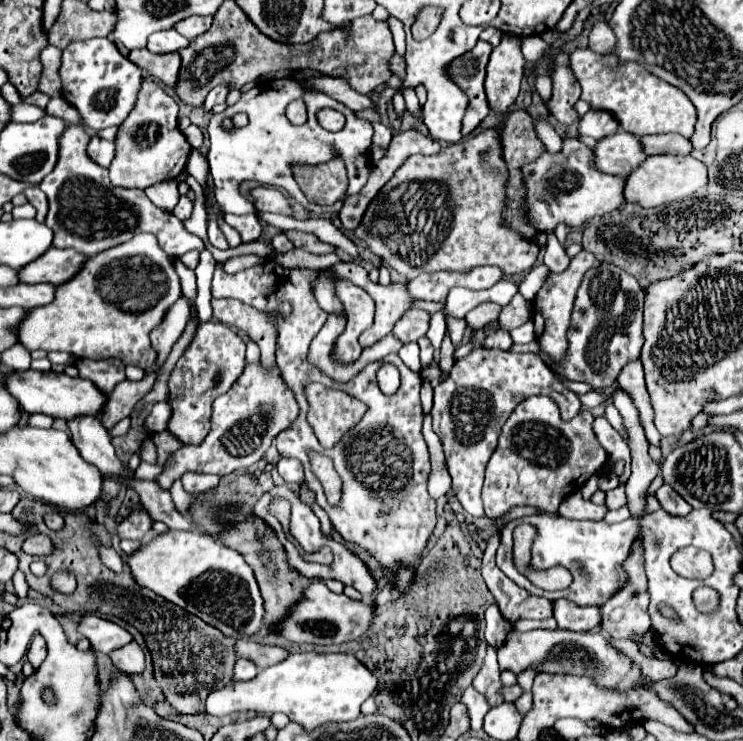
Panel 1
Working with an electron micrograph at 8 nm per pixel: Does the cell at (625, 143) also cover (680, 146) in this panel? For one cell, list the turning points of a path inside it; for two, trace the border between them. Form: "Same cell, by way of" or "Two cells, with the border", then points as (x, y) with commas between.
Two cells, with the border (638, 137), (639, 142), (641, 143), (641, 146), (643, 147), (643, 150), (645, 151), (645, 154), (648, 157)

